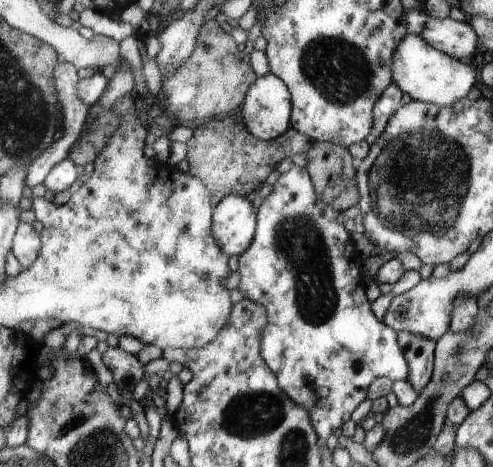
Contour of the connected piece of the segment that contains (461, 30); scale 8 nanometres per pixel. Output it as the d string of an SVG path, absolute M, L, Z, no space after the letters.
M428 16L421 37L429 45L444 51L451 57L459 61L467 61L475 55L477 51L476 30L471 29L471 24L467 22L458 22L453 19L437 19Z

